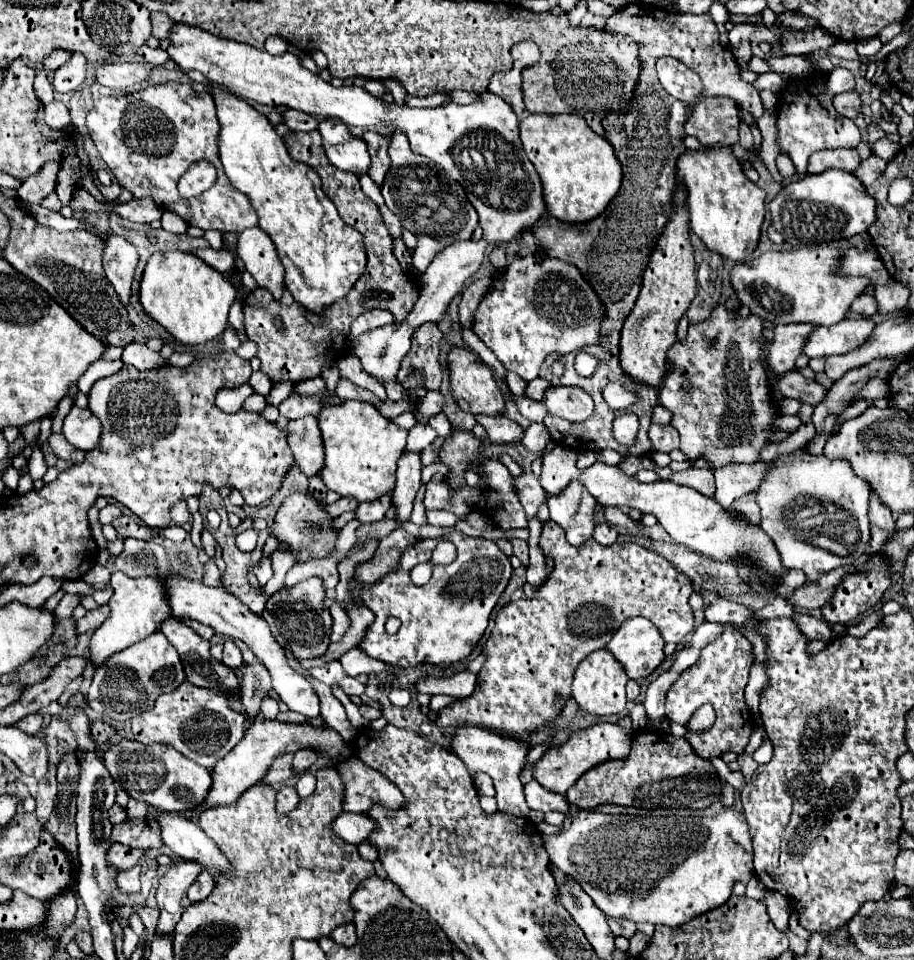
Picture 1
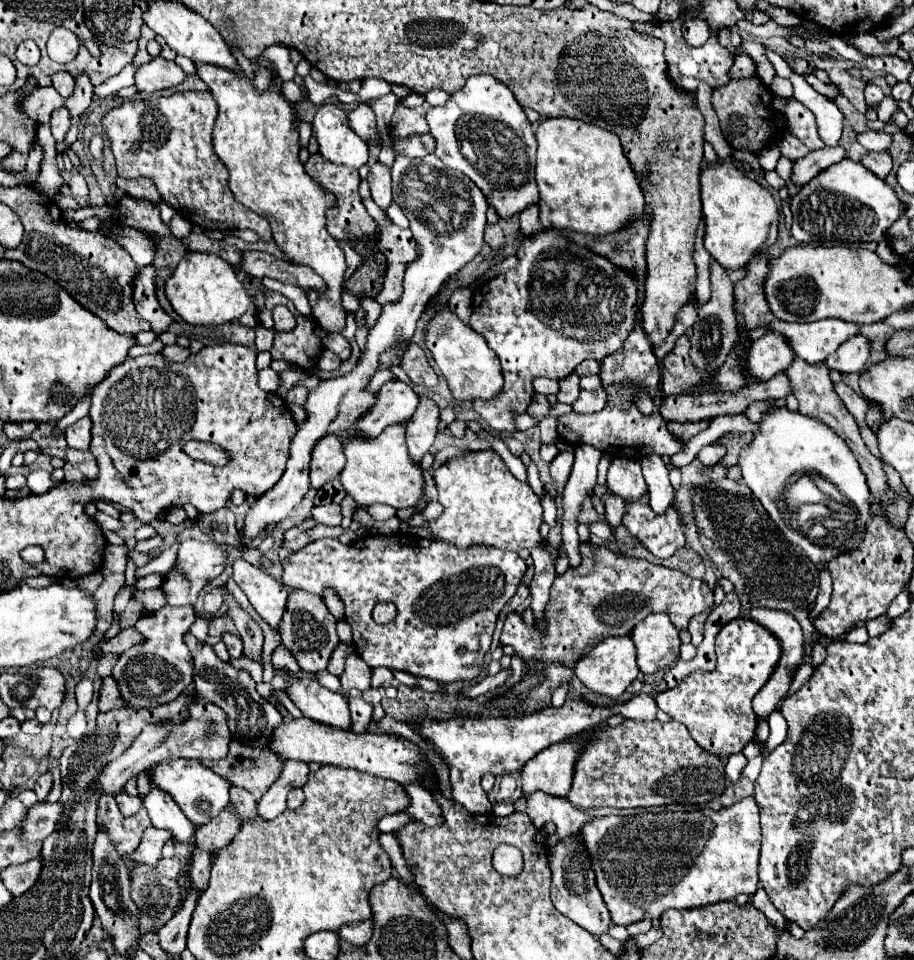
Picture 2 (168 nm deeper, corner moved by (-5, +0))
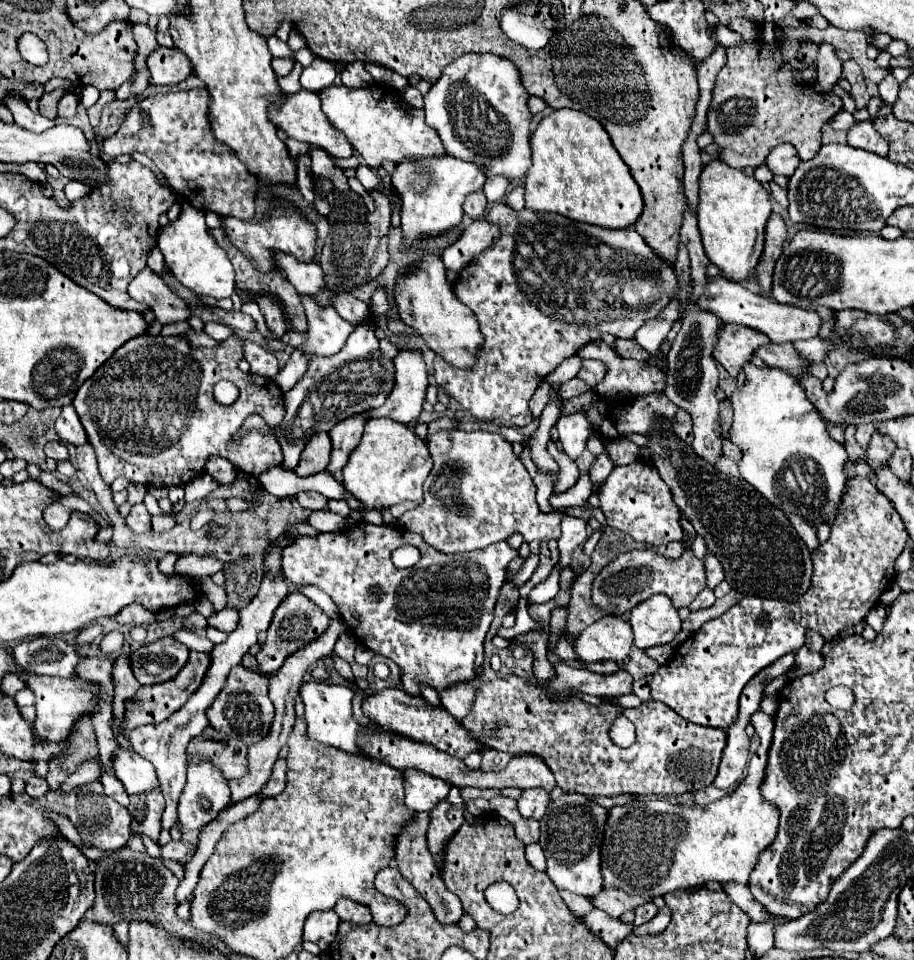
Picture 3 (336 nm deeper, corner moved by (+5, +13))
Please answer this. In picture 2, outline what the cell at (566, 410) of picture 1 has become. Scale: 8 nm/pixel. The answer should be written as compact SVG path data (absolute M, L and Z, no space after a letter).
M598 375L582 377L580 399L574 403L576 413L596 413L606 405L606 391Z

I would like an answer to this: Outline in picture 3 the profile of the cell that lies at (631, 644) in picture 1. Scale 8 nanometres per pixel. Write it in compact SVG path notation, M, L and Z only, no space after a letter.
M664 594L652 596L632 608L630 626L634 630L634 646L640 650L668 644L680 632L680 618L670 598Z

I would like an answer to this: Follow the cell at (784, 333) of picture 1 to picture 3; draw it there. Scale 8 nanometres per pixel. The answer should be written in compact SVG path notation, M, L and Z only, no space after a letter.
M724 324L714 356L728 370L728 374L736 378L738 370L752 360L758 348L766 344L770 344L770 340L762 336L762 332L754 332L752 328L740 324Z

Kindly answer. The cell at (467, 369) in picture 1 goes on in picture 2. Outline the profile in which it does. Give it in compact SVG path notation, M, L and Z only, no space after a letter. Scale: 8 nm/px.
M448 305L438 307L436 317L428 323L424 335L426 335L424 337L426 347L430 349L436 365L446 377L448 387L456 399L466 399L466 401L472 401L476 397L488 399L494 397L496 391L500 391L502 371L496 353L488 347L486 339L480 333L476 333L468 323L462 323Z

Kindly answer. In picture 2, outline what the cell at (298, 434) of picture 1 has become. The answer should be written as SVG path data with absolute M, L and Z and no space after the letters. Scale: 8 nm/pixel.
M324 437L320 445L312 451L312 469L310 483L314 489L320 489L324 483L336 479L344 469L344 451L340 437Z

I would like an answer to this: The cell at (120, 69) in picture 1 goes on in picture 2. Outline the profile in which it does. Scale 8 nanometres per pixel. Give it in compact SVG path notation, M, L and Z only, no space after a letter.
M162 57L152 59L148 65L142 65L136 71L136 87L144 93L176 87L184 79L186 79L186 73L174 61L166 61Z

